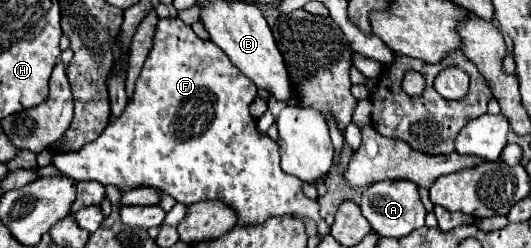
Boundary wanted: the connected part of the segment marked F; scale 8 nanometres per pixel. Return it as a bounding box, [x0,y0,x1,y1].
[52,18,318,228]

